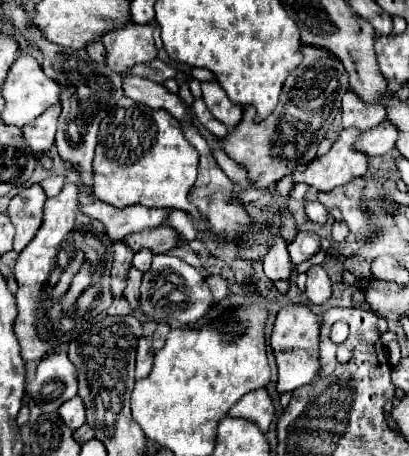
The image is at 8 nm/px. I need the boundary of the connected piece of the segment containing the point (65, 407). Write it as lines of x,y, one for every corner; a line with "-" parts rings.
78,396
66,400
66,404
62,404
62,408
58,408
58,416
64,420
64,424
70,428
70,430
76,430
80,428
86,418
84,418
84,404

